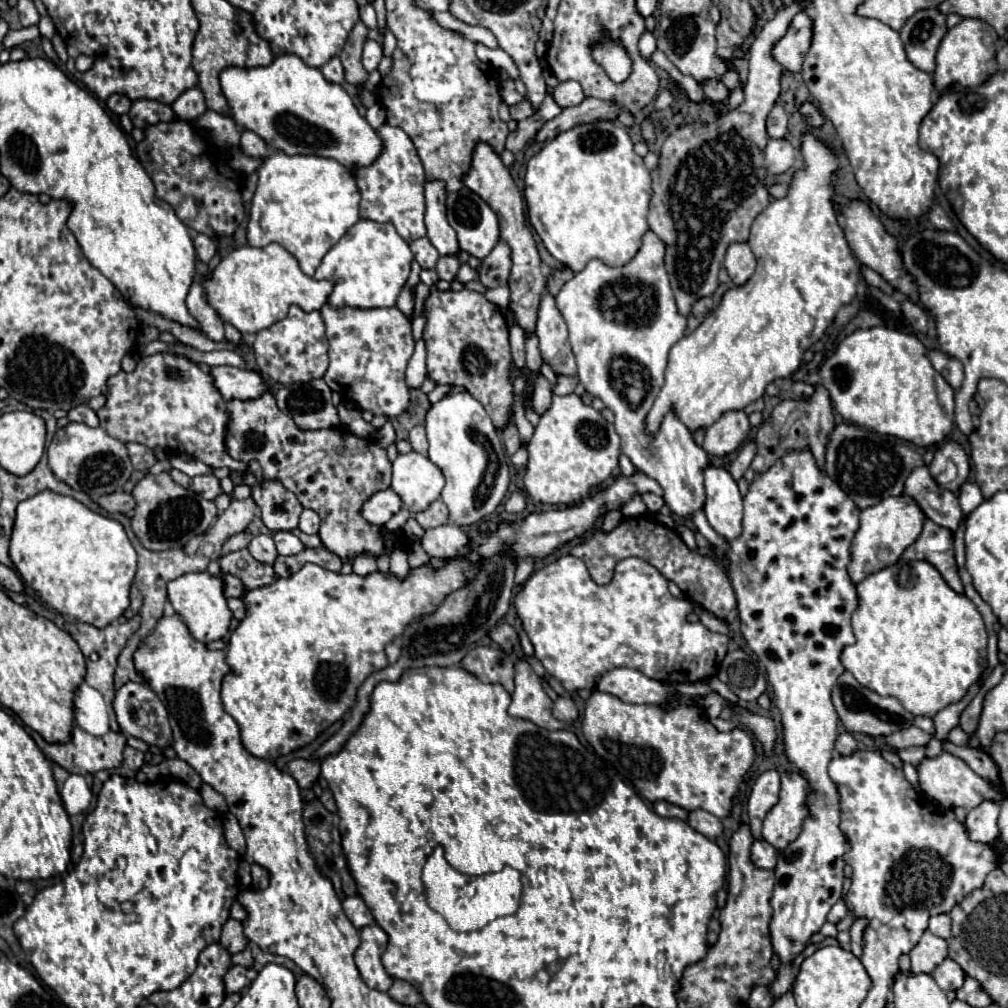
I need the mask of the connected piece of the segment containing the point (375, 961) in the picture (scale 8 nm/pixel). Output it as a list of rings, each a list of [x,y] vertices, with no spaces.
[[[369,924],[367,928],[359,930],[359,938],[361,944],[355,950],[355,964],[365,984],[373,990],[387,992],[387,988],[393,984],[393,978],[381,964],[381,954],[387,948],[387,934],[377,924]]]

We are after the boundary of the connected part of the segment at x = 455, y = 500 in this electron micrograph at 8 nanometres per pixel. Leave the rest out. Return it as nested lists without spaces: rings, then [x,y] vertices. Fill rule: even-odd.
[[[469,392],[447,394],[429,406],[425,432],[429,440],[427,456],[443,472],[447,482],[441,492],[441,500],[449,508],[451,522],[467,526],[491,514],[507,492],[509,470],[503,442],[485,408]]]

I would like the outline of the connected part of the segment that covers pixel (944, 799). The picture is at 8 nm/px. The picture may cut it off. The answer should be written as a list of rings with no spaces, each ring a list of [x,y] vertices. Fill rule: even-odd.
[[[943,752],[941,756],[929,760],[925,758],[919,766],[917,766],[917,772],[919,772],[919,786],[923,790],[923,794],[943,806],[943,808],[955,808],[955,806],[963,806],[965,810],[973,810],[977,808],[981,802],[985,800],[993,800],[993,802],[1001,802],[1001,792],[985,778],[981,778],[979,774],[975,774],[961,758],[949,754],[949,752]]]

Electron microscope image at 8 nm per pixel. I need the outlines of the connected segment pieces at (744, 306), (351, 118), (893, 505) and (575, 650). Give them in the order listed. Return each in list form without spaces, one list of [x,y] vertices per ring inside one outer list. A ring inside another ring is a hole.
[[[805,134],[803,136],[803,144],[801,144],[801,154],[803,154],[803,160],[805,160],[805,168],[803,170],[797,170],[795,176],[793,176],[793,182],[789,186],[789,194],[781,200],[775,200],[773,204],[769,204],[751,224],[751,232],[749,232],[749,248],[753,250],[755,254],[755,260],[757,260],[757,270],[755,274],[747,280],[745,286],[737,286],[737,288],[731,288],[729,292],[725,292],[721,304],[711,312],[711,316],[707,316],[699,328],[695,332],[691,332],[689,336],[683,336],[673,348],[671,348],[671,354],[669,354],[669,366],[667,366],[667,372],[665,372],[665,384],[653,404],[653,408],[649,410],[647,414],[647,420],[645,420],[645,432],[647,434],[657,434],[659,432],[659,426],[663,422],[663,416],[667,412],[675,412],[675,416],[691,430],[691,432],[697,432],[697,430],[707,430],[713,422],[717,422],[725,412],[731,412],[731,410],[743,410],[747,404],[755,402],[757,398],[761,398],[765,394],[765,388],[769,382],[773,382],[775,378],[787,378],[791,376],[799,364],[801,364],[801,358],[803,358],[803,352],[815,344],[823,334],[825,334],[825,328],[831,326],[839,306],[843,304],[849,304],[853,298],[855,298],[855,288],[857,288],[857,278],[859,278],[859,266],[857,266],[857,260],[853,258],[851,254],[851,248],[845,240],[845,234],[841,230],[841,226],[837,224],[837,216],[835,216],[835,208],[831,204],[831,198],[835,196],[835,190],[831,186],[831,174],[839,168],[839,154],[833,152],[831,148],[827,148],[825,144],[817,142],[811,134]]]
[[[295,54],[277,56],[269,66],[225,68],[219,74],[219,82],[221,82],[223,96],[227,98],[229,110],[233,110],[235,124],[255,132],[273,150],[281,150],[289,156],[315,154],[315,156],[333,158],[351,170],[369,166],[381,152],[381,140],[379,140],[377,132],[367,124],[365,118],[359,116],[349,94],[339,84],[327,82],[323,78],[321,70],[303,64],[303,60],[299,60],[299,56],[295,56]]]
[[[891,496],[881,500],[877,506],[871,506],[859,514],[859,528],[851,540],[851,562],[847,566],[849,578],[853,584],[859,584],[869,574],[875,574],[899,560],[903,550],[913,544],[923,528],[921,508],[907,496]]]
[[[557,558],[555,562],[531,574],[531,578],[515,594],[513,604],[545,672],[569,692],[579,688],[595,688],[605,672],[619,666],[639,670],[659,682],[701,682],[715,674],[717,660],[723,660],[727,654],[729,638],[707,630],[701,622],[687,622],[685,618],[691,612],[691,604],[683,598],[671,596],[667,590],[667,580],[661,576],[661,572],[639,558],[621,560],[615,566],[613,580],[603,586],[591,580],[587,566],[579,558]]]

